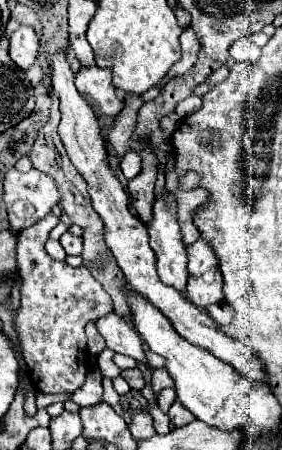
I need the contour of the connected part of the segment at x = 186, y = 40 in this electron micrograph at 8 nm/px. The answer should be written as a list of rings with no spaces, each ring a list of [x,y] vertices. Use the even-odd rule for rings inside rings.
[[[193,28],[183,30],[183,34],[181,34],[181,50],[183,50],[181,60],[171,66],[171,70],[165,74],[165,78],[163,78],[157,86],[165,86],[171,78],[175,78],[175,76],[179,76],[179,74],[185,74],[185,72],[195,64],[197,52],[199,52],[199,42],[197,42],[197,38],[195,38],[195,34],[193,34]]]

